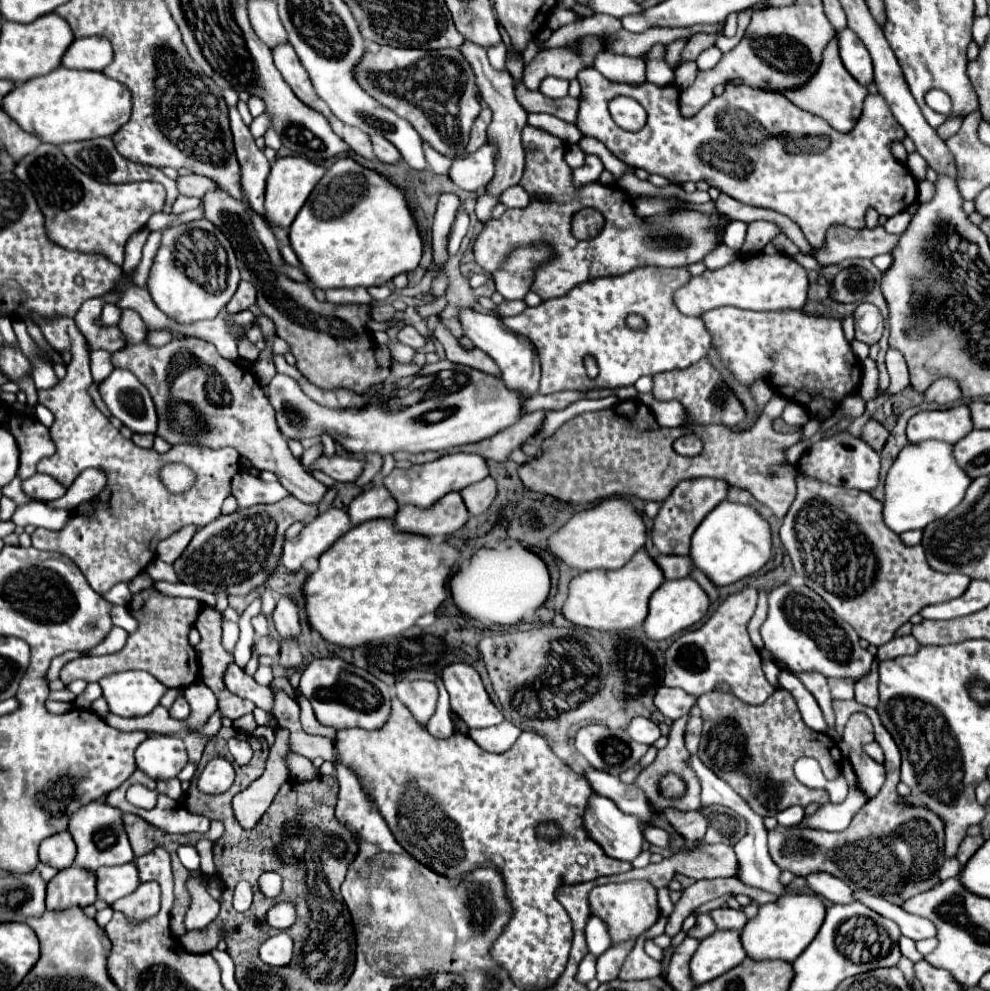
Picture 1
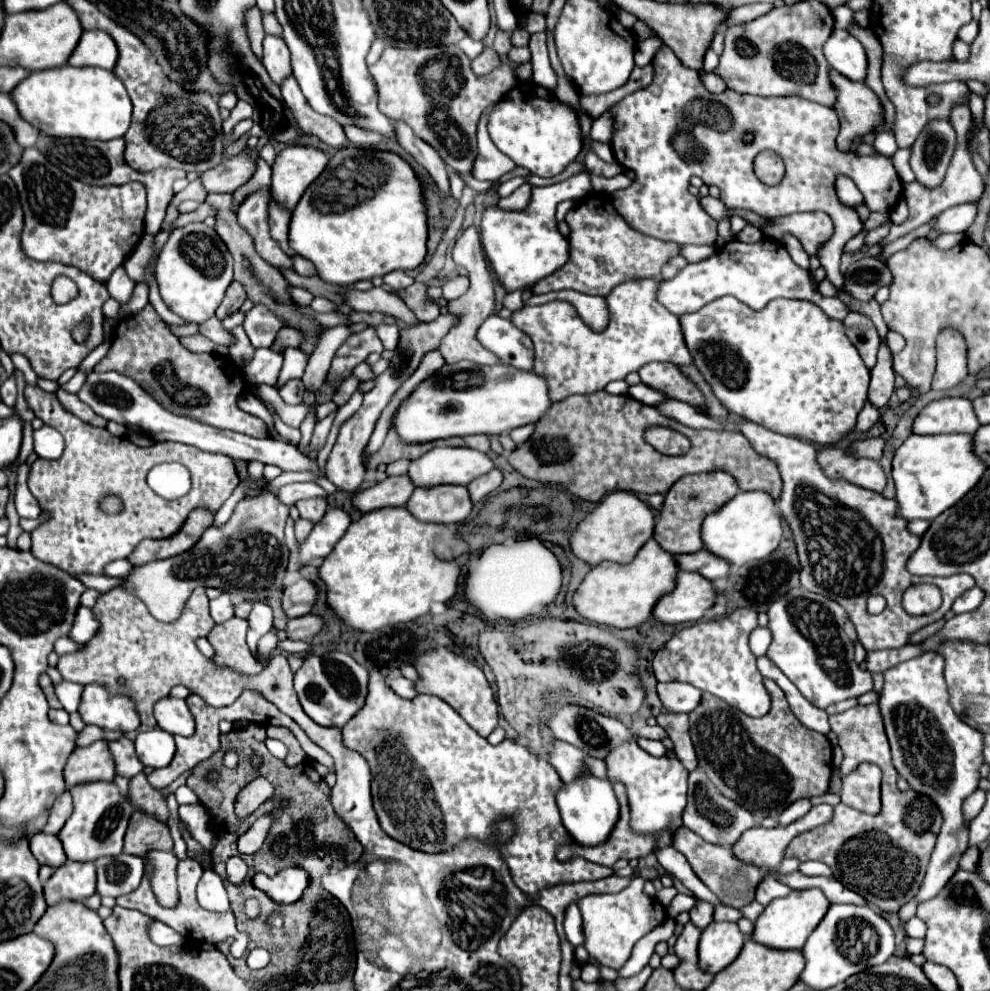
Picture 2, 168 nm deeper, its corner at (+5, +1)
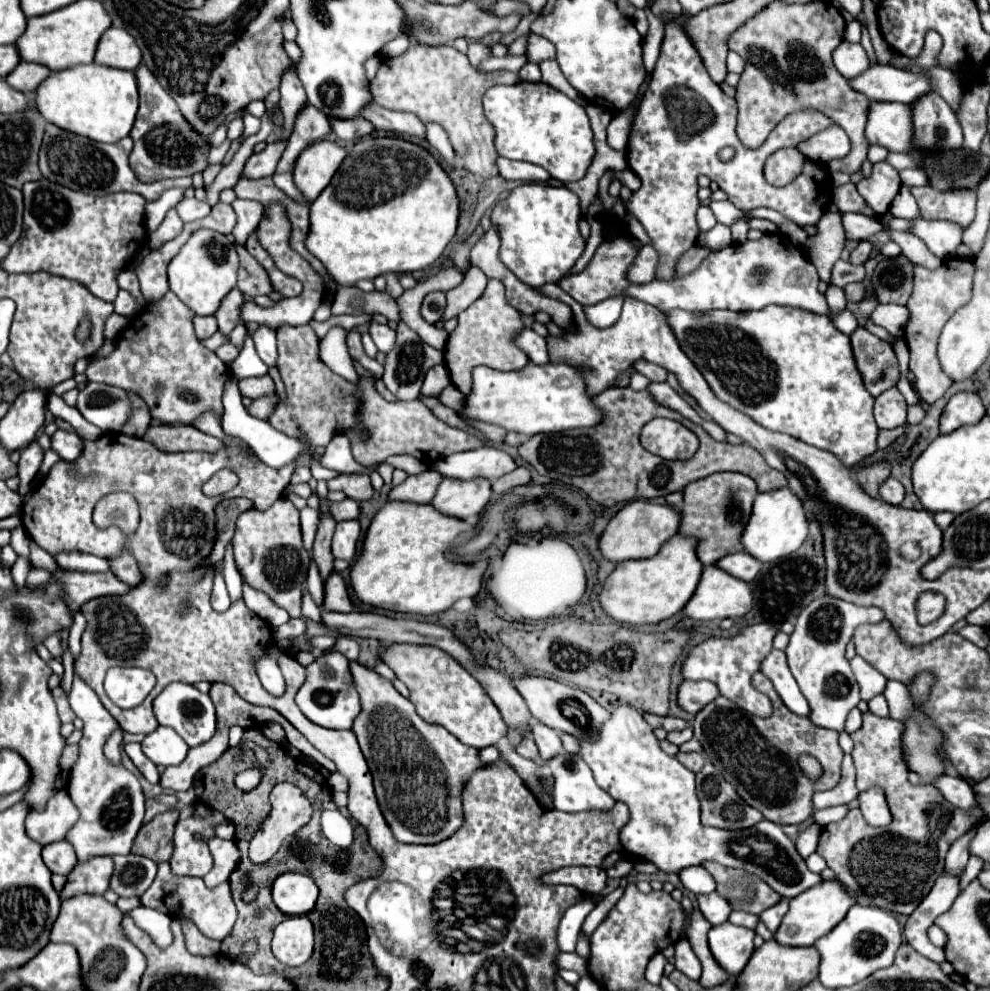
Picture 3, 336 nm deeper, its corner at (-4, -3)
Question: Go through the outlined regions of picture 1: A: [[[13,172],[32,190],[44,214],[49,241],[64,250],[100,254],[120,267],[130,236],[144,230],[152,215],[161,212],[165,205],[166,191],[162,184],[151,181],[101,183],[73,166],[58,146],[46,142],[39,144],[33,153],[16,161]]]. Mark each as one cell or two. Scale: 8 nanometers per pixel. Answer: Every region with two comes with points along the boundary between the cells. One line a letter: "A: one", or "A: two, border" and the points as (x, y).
A: one

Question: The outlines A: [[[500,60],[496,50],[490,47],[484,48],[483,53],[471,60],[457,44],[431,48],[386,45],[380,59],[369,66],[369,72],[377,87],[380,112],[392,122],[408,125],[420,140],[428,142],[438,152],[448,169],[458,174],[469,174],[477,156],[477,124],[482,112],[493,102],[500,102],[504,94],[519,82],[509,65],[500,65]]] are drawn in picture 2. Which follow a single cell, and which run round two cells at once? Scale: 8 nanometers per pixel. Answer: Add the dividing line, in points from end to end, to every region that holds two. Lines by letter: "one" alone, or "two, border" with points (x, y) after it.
A: two, border (471, 60), (470, 68), (476, 75), (488, 74), (500, 66)

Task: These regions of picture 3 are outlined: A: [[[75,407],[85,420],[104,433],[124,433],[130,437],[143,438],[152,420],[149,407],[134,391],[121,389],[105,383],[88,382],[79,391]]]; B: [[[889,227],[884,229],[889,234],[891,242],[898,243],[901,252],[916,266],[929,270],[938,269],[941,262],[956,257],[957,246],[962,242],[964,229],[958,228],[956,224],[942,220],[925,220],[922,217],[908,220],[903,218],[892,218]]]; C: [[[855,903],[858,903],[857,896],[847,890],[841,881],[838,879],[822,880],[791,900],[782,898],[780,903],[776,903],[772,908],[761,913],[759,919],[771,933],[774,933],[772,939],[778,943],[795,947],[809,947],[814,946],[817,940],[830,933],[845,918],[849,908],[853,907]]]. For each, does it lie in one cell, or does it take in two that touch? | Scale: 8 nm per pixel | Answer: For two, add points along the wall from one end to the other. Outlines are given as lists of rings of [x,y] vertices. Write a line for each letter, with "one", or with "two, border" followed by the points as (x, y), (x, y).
A: two, border (127, 390), (130, 413), (120, 431)
B: two, border (888, 228), (914, 234), (940, 262)
C: two, border (788, 900), (788, 907), (774, 933)

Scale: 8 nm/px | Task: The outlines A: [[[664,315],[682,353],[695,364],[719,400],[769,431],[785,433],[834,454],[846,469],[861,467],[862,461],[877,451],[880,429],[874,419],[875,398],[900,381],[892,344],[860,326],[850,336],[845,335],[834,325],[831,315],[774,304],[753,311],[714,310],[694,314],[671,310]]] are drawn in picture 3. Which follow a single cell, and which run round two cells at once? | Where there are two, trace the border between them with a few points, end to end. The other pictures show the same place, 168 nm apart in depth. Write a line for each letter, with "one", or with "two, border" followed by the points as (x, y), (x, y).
A: two, border (850, 336), (849, 347), (852, 351), (857, 372), (860, 375), (864, 388), (874, 398)

